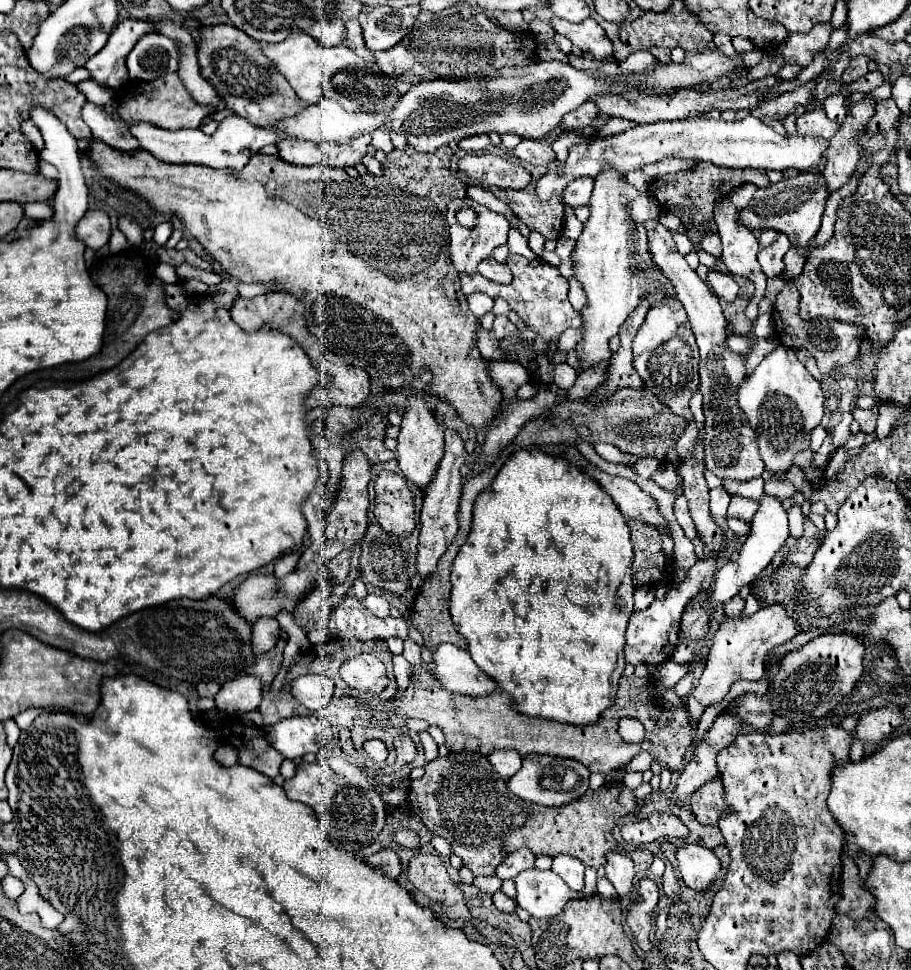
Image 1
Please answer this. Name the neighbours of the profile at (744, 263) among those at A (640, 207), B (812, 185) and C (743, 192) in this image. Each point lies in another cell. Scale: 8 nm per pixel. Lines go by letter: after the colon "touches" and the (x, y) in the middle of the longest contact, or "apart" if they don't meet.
A: apart
B: touches (744, 224)
C: touches (732, 204)

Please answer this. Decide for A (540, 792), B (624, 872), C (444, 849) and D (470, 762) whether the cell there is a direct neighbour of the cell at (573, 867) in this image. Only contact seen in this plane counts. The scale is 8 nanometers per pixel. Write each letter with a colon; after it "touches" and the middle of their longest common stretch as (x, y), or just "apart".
A: apart
B: apart
C: apart
D: touches (573, 856)

